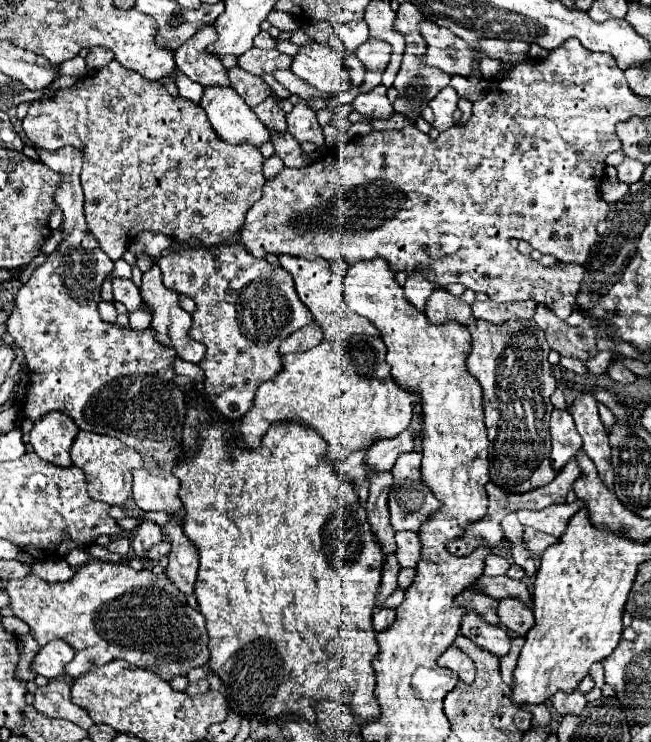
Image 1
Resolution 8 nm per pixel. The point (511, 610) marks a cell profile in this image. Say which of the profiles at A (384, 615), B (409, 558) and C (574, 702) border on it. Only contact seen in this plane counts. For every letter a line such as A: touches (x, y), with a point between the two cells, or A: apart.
A: apart
B: apart
C: apart

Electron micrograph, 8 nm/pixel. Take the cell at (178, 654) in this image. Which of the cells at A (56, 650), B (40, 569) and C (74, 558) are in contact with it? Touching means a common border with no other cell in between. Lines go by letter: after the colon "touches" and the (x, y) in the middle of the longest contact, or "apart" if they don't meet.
A: touches (63, 642)
B: touches (53, 582)
C: touches (84, 564)

